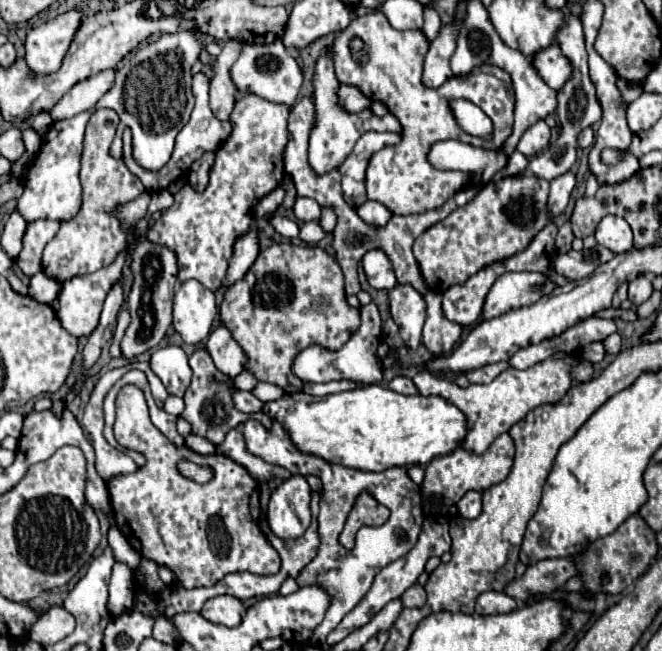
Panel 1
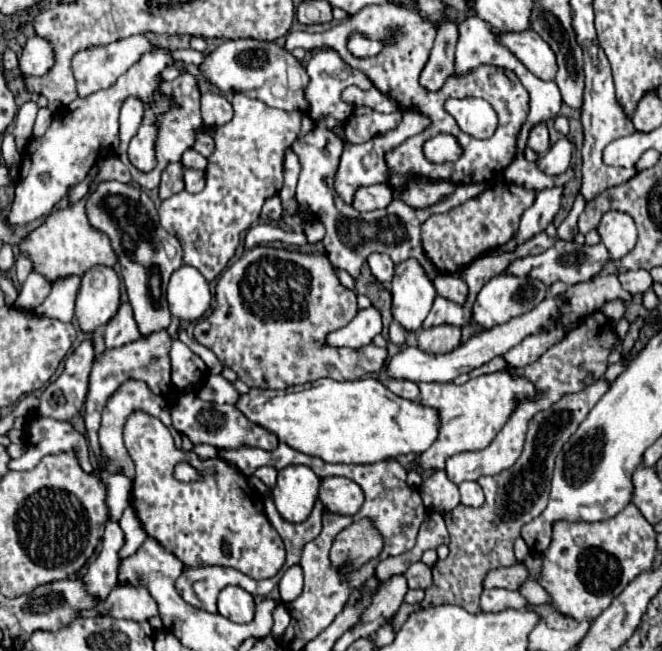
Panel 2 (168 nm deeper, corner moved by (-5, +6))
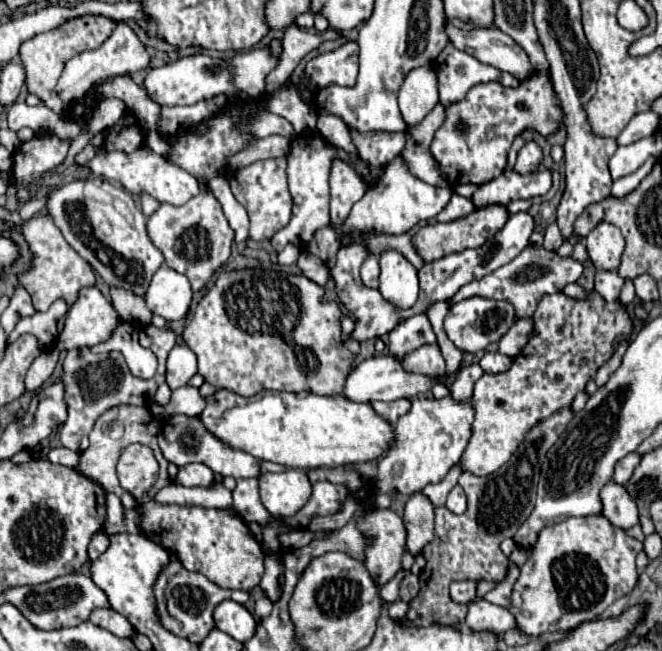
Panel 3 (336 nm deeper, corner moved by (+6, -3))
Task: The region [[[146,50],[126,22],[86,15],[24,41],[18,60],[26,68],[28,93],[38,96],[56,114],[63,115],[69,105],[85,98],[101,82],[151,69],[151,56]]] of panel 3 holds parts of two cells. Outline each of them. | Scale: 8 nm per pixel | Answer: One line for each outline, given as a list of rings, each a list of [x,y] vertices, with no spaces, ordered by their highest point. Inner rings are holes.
[[[86,15],[68,20],[68,22],[55,28],[55,30],[36,34],[36,36],[32,36],[32,38],[24,41],[19,48],[18,60],[26,68],[25,85],[28,88],[28,93],[35,94],[36,97],[38,96],[41,103],[44,103],[44,106],[47,106],[56,114],[66,114],[68,106],[61,100],[56,90],[64,65],[77,54],[100,48],[110,38],[117,25],[118,21],[105,18],[104,16]]]
[[[118,21],[118,25],[112,35],[100,48],[77,54],[77,56],[73,56],[66,62],[56,85],[58,95],[65,102],[65,105],[69,106],[85,98],[85,95],[93,92],[93,88],[101,82],[106,82],[119,76],[126,76],[138,72],[138,70],[151,69],[151,56],[146,50],[145,45],[138,39],[136,32],[126,22]]]

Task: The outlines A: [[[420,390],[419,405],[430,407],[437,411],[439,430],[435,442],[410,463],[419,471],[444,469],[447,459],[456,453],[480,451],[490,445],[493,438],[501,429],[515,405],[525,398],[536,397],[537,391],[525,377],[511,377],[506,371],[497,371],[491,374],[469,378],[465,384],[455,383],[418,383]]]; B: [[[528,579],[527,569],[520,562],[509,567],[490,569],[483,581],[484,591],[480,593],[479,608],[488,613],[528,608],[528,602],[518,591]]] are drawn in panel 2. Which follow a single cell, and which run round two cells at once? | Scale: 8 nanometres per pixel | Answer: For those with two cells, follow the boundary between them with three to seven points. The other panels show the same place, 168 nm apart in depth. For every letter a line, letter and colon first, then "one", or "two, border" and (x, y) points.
A: one
B: two, border (483, 589), (501, 587), (517, 590)

